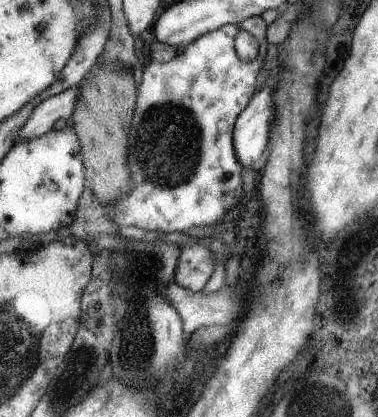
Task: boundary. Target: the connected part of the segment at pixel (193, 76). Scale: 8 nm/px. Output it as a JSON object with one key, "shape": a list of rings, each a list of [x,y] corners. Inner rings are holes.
{"shape":[[[252,16],[242,23],[226,24],[202,35],[194,43],[178,49],[176,57],[168,62],[153,62],[143,67],[135,117],[132,118],[128,138],[128,171],[132,175],[132,189],[124,197],[103,204],[118,227],[184,233],[190,227],[218,223],[232,207],[236,207],[236,195],[240,203],[242,165],[236,157],[235,122],[256,93],[256,79],[268,51],[267,29],[261,16]],[[238,31],[246,31],[258,39],[258,57],[254,62],[244,62],[238,57],[234,47]]]}

